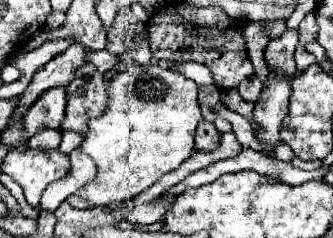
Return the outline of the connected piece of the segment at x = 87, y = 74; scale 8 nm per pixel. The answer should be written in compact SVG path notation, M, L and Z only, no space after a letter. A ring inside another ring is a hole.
M90 62L76 70L76 78L66 86L66 118L62 120L62 130L72 130L86 134L88 120L98 118L108 108L108 82L104 74L98 72Z

